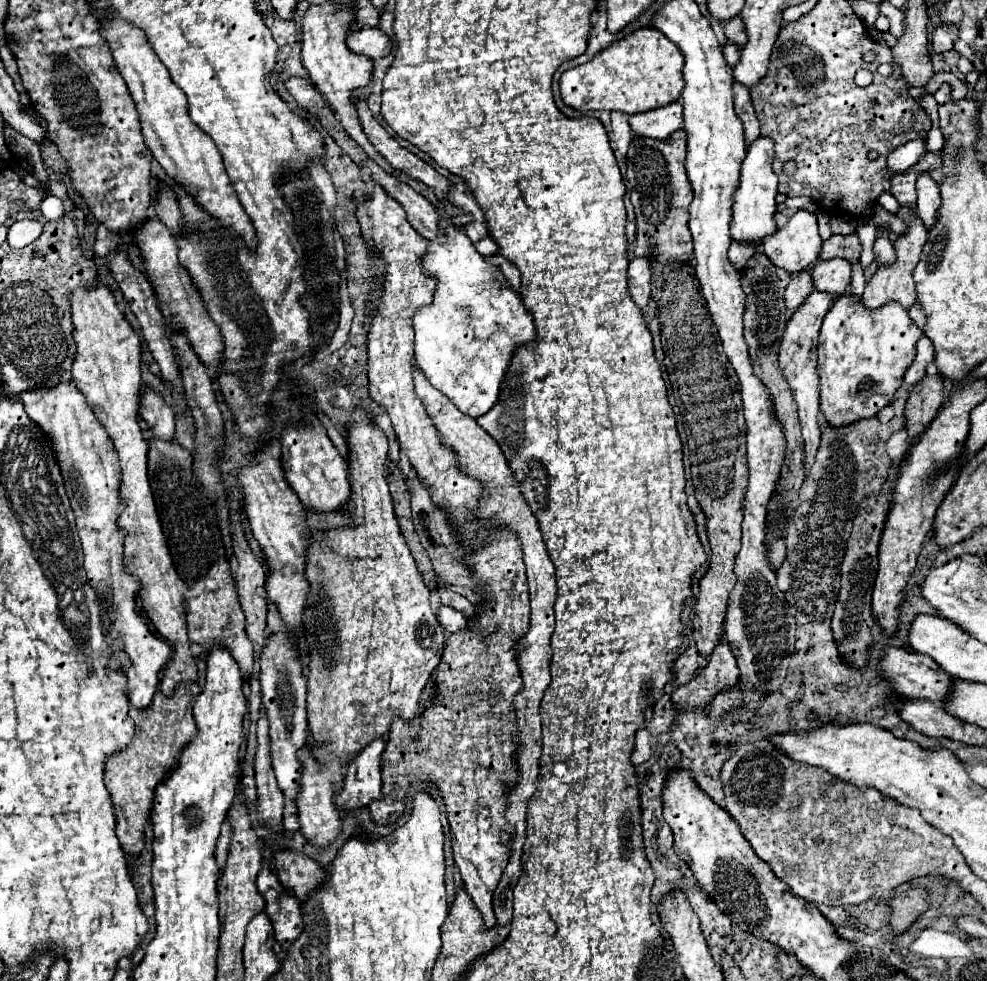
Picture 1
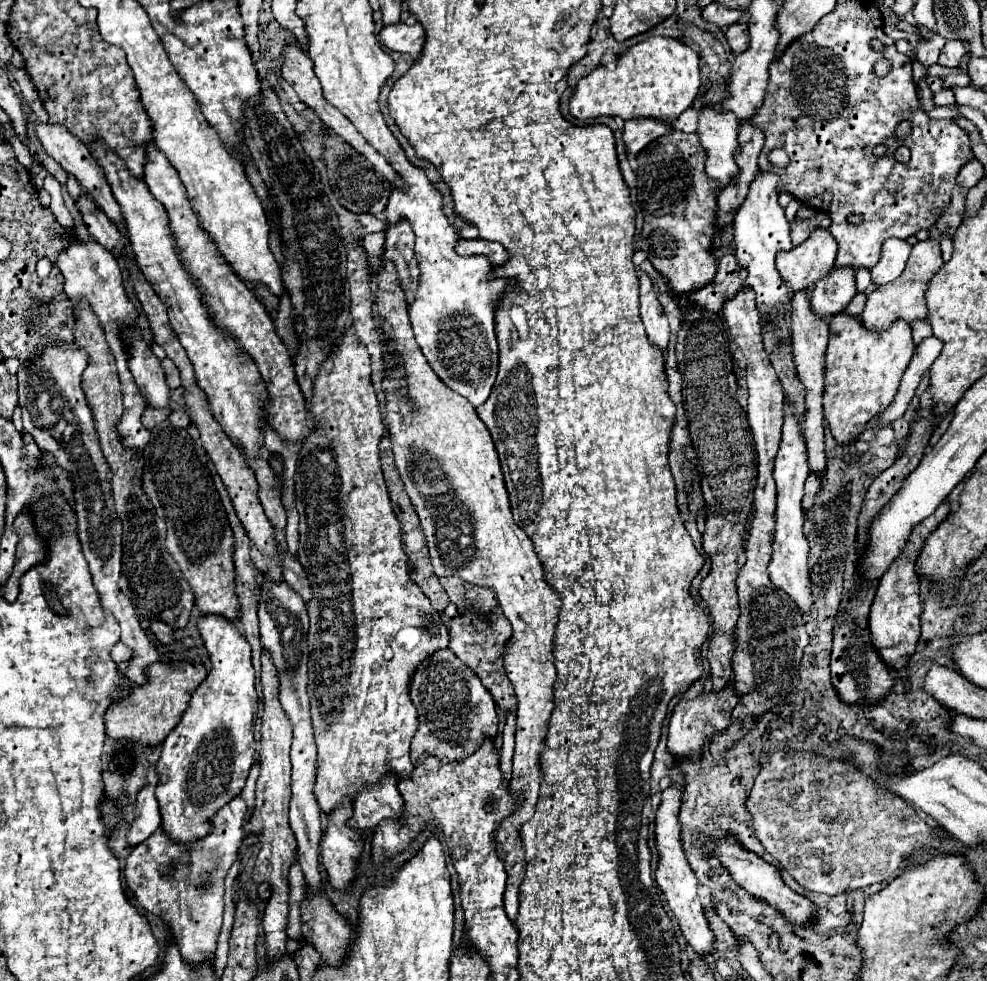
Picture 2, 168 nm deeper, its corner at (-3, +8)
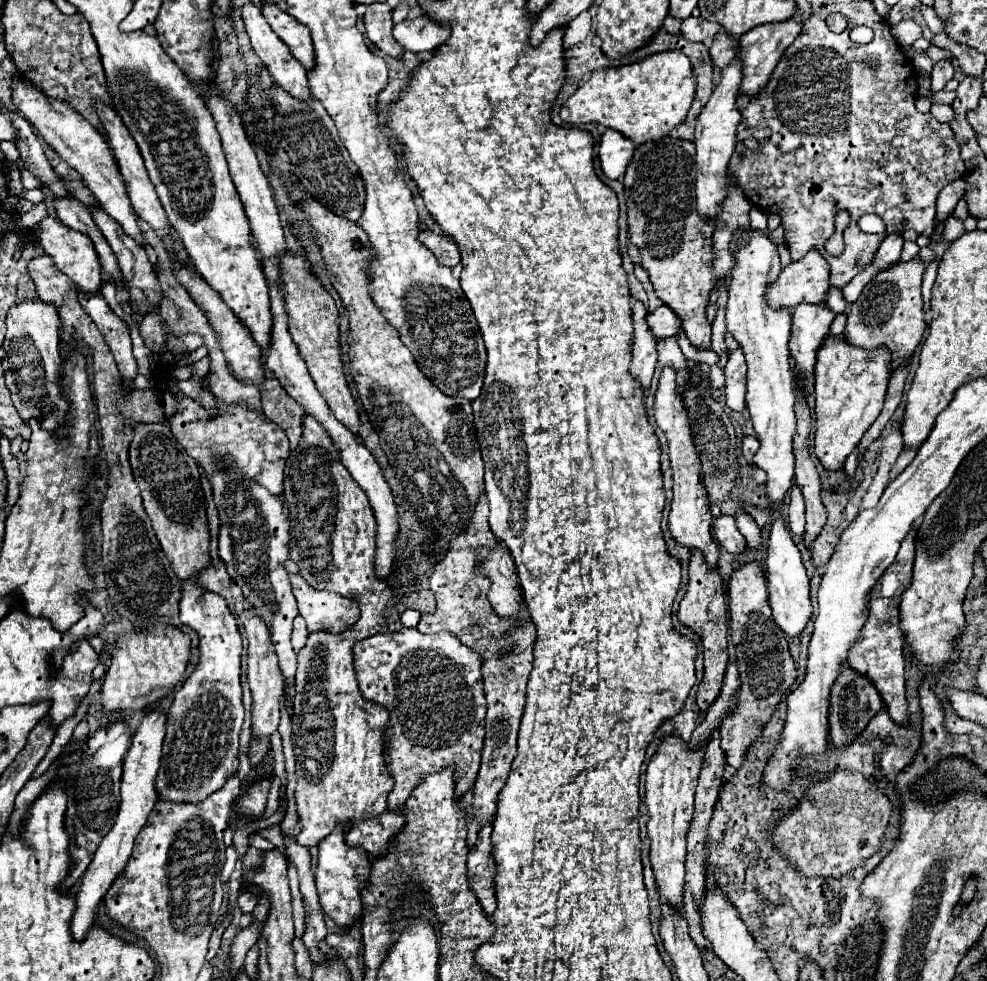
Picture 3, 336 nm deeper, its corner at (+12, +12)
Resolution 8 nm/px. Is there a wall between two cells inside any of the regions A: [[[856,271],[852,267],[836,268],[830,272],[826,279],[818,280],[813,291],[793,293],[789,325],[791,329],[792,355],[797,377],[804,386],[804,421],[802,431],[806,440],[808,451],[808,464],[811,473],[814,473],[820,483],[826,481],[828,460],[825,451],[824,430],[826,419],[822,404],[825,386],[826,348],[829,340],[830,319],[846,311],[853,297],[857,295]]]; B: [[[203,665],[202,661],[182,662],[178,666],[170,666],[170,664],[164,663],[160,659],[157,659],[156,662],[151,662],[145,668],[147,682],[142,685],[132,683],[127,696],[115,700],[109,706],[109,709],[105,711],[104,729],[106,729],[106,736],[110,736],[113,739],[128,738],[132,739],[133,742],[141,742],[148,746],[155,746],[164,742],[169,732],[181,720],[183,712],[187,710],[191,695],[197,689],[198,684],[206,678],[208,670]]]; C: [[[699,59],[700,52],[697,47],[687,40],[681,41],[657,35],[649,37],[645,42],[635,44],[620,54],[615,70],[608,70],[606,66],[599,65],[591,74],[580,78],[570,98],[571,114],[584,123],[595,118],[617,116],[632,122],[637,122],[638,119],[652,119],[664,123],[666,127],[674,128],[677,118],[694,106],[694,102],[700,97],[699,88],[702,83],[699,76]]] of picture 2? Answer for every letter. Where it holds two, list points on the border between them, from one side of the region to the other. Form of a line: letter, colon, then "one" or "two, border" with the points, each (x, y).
A: two, border (810, 291), (808, 301), (811, 312), (818, 318), (828, 320)
B: one
C: one

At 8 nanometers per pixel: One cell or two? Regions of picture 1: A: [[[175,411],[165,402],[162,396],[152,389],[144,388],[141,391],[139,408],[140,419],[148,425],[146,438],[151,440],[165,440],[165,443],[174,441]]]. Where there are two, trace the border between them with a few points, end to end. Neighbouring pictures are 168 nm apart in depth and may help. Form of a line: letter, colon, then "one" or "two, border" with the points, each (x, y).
A: one

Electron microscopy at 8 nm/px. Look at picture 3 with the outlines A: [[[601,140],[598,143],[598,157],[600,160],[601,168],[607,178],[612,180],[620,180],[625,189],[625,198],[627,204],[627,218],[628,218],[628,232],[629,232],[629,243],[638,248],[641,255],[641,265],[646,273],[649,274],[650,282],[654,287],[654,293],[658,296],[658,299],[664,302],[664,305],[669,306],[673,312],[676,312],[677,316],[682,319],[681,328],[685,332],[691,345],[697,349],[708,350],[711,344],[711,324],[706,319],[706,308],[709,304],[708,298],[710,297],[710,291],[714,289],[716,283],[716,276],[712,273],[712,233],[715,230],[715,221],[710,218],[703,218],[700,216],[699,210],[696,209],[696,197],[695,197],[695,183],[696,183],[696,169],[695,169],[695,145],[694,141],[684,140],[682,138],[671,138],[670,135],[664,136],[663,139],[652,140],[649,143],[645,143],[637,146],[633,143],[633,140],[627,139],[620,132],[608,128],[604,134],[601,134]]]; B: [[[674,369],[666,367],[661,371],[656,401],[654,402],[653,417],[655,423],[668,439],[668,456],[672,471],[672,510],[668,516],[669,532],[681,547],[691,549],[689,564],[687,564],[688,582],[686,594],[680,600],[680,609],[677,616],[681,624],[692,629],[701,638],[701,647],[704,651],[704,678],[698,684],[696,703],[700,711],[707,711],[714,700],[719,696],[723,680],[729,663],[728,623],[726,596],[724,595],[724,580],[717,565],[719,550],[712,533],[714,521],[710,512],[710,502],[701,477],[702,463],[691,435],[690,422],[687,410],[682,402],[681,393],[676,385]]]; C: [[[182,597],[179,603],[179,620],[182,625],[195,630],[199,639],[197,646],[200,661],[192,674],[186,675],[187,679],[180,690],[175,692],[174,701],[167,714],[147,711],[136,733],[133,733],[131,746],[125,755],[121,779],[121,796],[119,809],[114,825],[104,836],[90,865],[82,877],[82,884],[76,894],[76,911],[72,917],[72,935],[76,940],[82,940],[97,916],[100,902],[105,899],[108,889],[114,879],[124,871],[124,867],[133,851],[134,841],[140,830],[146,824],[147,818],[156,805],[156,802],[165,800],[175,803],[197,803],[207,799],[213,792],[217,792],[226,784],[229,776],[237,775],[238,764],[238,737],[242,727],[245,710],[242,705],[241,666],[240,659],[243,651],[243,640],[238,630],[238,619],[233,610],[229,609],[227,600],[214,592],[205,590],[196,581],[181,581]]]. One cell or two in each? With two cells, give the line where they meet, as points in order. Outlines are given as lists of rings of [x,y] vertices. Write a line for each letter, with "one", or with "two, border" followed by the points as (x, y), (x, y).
A: two, border (637, 146), (633, 150), (620, 179)
B: two, border (692, 550), (698, 550), (709, 566), (716, 566)
C: two, border (165, 714), (165, 729), (161, 744), (162, 753), (154, 781), (154, 789), (159, 798)

